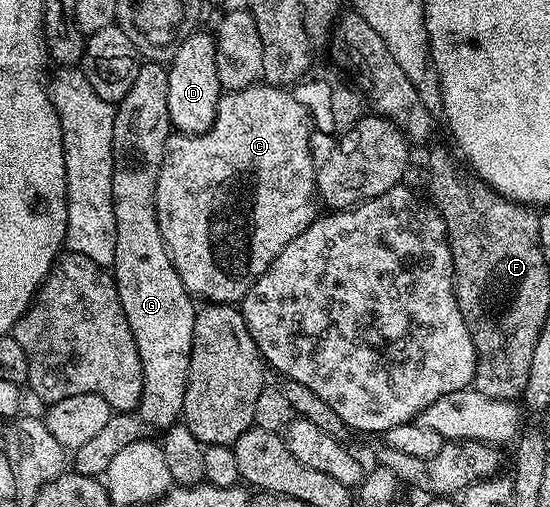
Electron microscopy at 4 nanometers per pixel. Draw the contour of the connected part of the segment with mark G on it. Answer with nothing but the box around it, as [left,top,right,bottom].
[75,61,197,475]

